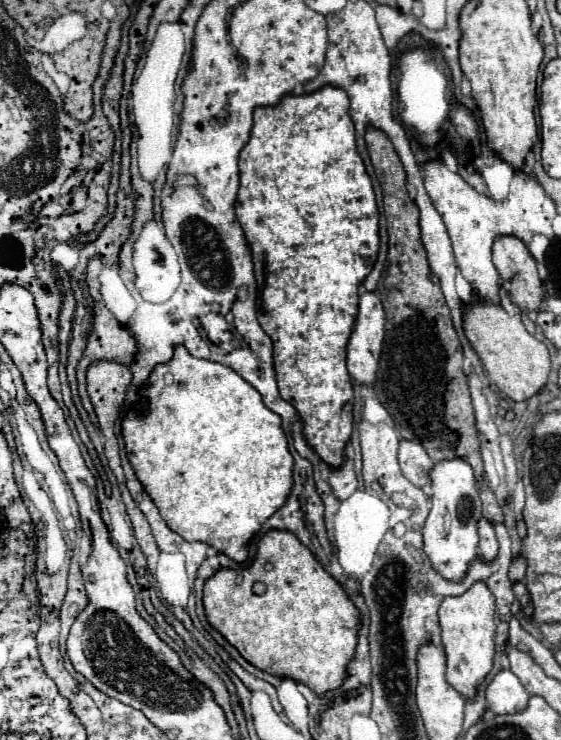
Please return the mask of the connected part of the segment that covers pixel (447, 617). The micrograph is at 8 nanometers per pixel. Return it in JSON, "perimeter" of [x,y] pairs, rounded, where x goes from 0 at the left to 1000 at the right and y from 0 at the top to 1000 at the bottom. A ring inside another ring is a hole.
{"perimeter":[[[845,789],[824,805],[799,805],[781,824],[781,835],[788,851],[788,873],[795,881],[795,919],[813,935],[831,941],[834,946],[845,946],[852,938],[852,927],[877,905],[884,884],[881,805],[866,795],[866,789]]]}

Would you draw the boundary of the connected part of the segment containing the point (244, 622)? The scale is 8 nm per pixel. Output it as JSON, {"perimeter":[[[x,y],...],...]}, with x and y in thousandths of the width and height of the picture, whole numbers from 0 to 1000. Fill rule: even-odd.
{"perimeter":[[[474,719],[460,735],[460,749],[449,765],[435,770],[389,770],[364,792],[364,822],[371,841],[431,884],[431,889],[478,911],[538,922],[567,941],[606,930],[620,916],[617,900],[635,881],[645,830],[620,808],[610,789],[578,770],[560,749],[520,719]],[[460,784],[474,789],[474,803],[467,805],[449,800],[449,792]]]}

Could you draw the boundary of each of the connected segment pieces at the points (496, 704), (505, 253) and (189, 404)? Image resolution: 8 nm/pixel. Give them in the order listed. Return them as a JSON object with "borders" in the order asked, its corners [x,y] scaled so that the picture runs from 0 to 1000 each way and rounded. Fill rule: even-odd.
{"borders":[[[[891,905],[866,930],[866,946],[881,965],[916,965],[938,957],[945,941],[920,911],[909,905]]],[[[891,319],[881,327],[877,346],[909,405],[934,422],[959,422],[970,408],[970,392],[955,351],[945,346],[938,330],[916,319]]],[[[328,468],[314,470],[310,484],[303,486],[303,492],[289,492],[289,495],[275,497],[275,508],[267,508],[267,514],[264,514],[260,524],[253,527],[253,532],[264,538],[264,554],[253,557],[253,559],[228,557],[228,562],[217,570],[217,589],[221,589],[225,608],[228,608],[228,622],[232,622],[235,632],[239,632],[239,638],[242,638],[246,649],[253,651],[257,662],[264,665],[264,670],[282,684],[285,697],[296,703],[299,714],[307,714],[310,719],[317,719],[328,730],[335,730],[335,732],[367,732],[371,738],[378,738],[389,746],[403,749],[410,757],[417,757],[417,759],[439,759],[442,757],[442,741],[439,738],[442,738],[446,727],[467,714],[467,708],[488,692],[496,692],[506,684],[506,678],[513,676],[517,662],[524,657],[524,649],[520,649],[524,619],[520,619],[520,614],[513,608],[513,595],[510,595],[510,586],[503,581],[499,562],[492,557],[485,557],[481,551],[474,551],[471,543],[467,543],[463,530],[446,516],[439,516],[428,505],[421,505],[414,497],[406,497],[399,492],[389,492],[389,489],[346,484]],[[296,505],[310,508],[310,516],[303,522],[292,516]]]]}

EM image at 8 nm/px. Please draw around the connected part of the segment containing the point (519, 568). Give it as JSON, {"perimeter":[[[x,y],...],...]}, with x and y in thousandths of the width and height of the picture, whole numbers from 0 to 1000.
{"perimeter":[[[920,751],[909,765],[909,784],[913,786],[934,784],[934,776],[938,776],[938,757],[934,757],[934,751]]]}

